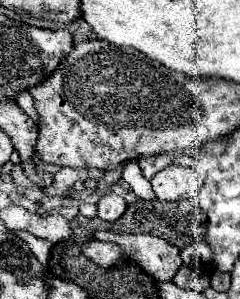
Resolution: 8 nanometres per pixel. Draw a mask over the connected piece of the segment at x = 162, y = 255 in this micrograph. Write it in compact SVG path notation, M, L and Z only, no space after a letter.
M96 229L92 235L100 241L114 241L124 247L126 255L132 257L150 277L156 281L172 281L182 265L178 247L154 235L120 235L116 231Z

